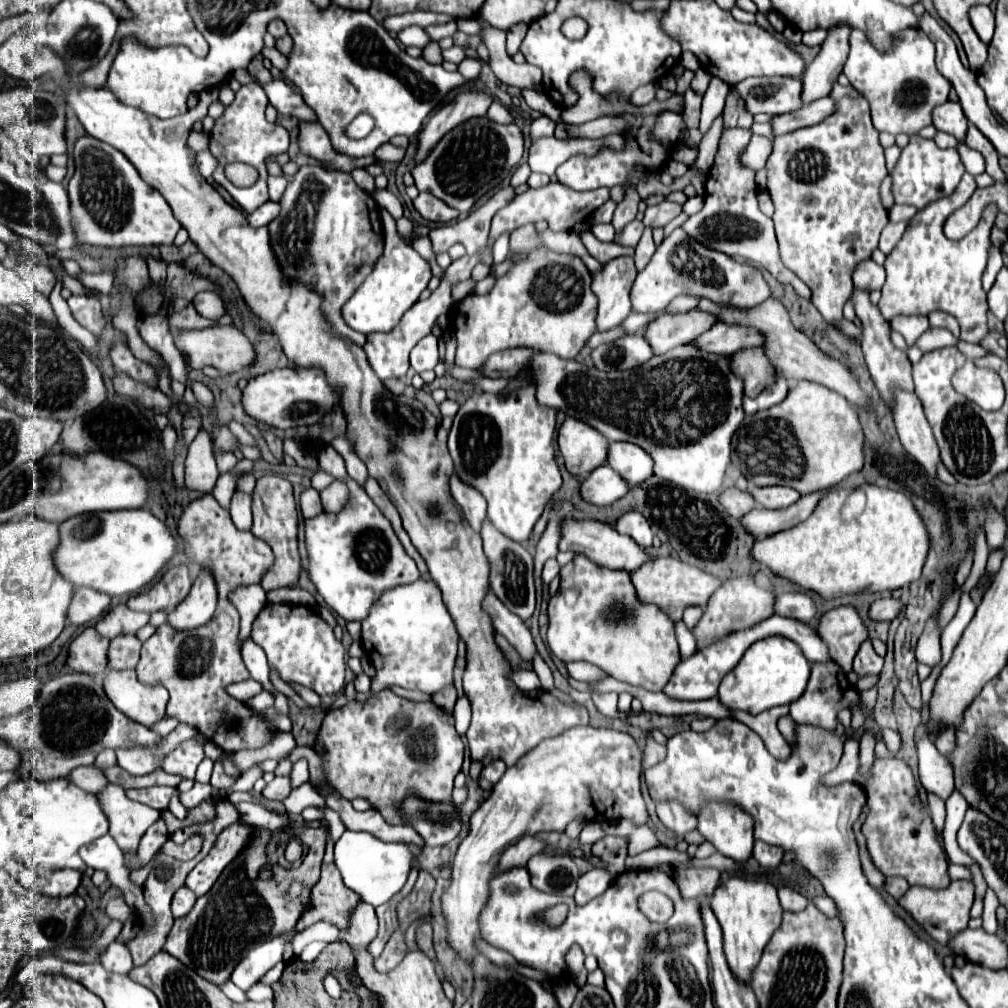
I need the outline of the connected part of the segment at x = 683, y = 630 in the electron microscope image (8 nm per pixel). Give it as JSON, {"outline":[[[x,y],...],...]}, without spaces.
{"outline":[[[678,620],[674,624],[676,624],[676,640],[680,644],[680,656],[682,656],[682,660],[686,660],[686,658],[690,658],[694,654],[696,640],[694,640],[692,632],[686,628],[686,624],[682,620]]]}

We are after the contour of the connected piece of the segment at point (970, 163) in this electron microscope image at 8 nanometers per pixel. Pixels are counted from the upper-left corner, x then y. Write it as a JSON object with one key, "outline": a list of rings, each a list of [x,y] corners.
{"outline":[[[958,144],[957,148],[958,154],[962,156],[966,172],[970,172],[972,176],[978,176],[980,172],[984,172],[984,158],[980,152],[974,152],[966,144]]]}

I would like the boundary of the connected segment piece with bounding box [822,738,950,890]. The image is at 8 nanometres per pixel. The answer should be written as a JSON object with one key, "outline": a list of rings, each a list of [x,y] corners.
{"outline":[[[848,738],[844,744],[844,754],[834,772],[822,776],[822,784],[840,784],[844,778],[852,782],[862,782],[866,796],[868,796],[868,818],[862,826],[862,834],[868,842],[868,852],[878,866],[880,872],[886,876],[902,876],[910,882],[910,886],[926,886],[926,888],[946,888],[948,886],[948,860],[940,846],[938,834],[934,830],[930,812],[918,800],[916,782],[908,764],[896,758],[876,760],[872,766],[870,778],[858,776],[858,740]]]}

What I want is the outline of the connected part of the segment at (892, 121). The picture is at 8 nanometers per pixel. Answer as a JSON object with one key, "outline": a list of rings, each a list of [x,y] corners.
{"outline":[[[908,28],[902,32],[902,40],[890,48],[890,52],[878,52],[864,32],[852,30],[850,56],[844,66],[844,74],[850,84],[870,102],[872,122],[878,132],[890,134],[918,134],[924,126],[932,124],[932,110],[948,100],[952,88],[936,64],[934,44],[920,28]]]}

